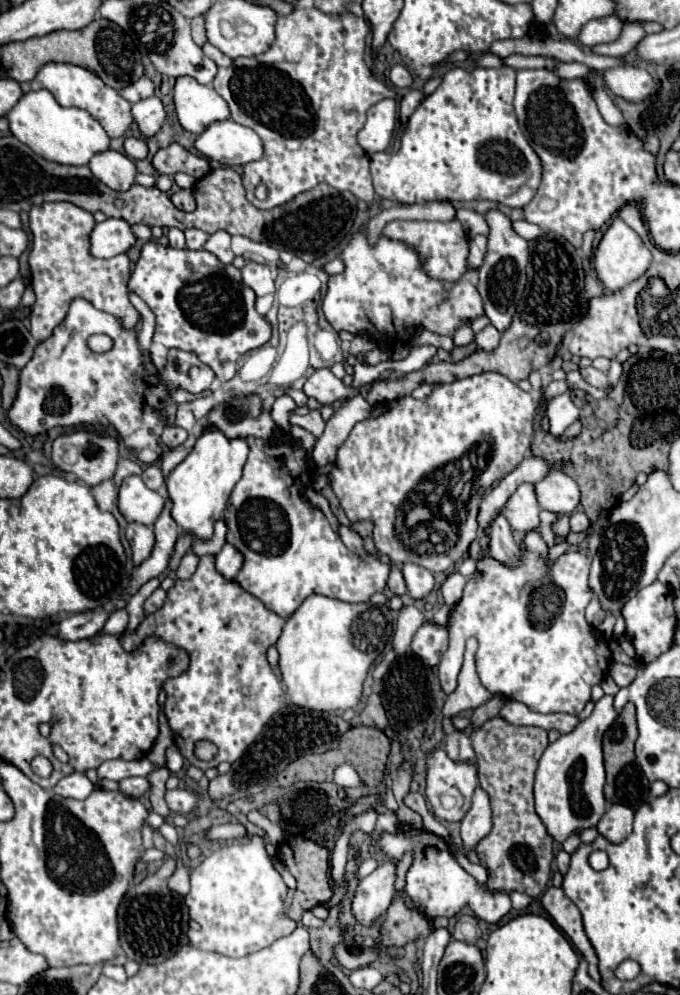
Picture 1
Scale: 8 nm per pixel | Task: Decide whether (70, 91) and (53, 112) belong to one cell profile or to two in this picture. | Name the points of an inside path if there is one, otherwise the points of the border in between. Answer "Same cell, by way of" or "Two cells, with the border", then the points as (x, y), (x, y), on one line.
Two cells, with the border (32, 90), (46, 89), (51, 92), (51, 95), (54, 95), (54, 98), (63, 107), (84, 109), (98, 121)

